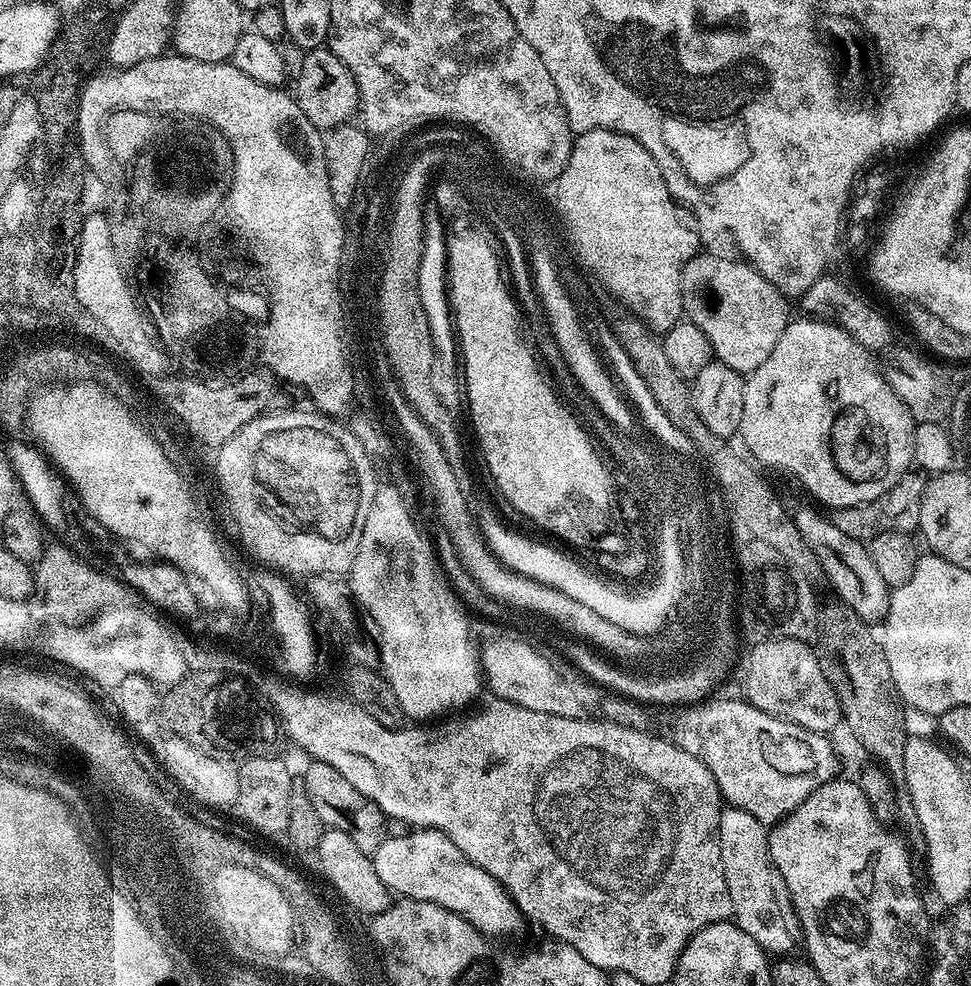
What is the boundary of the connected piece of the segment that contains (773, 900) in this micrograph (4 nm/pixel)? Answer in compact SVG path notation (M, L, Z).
M727 805L721 809L719 848L731 896L733 921L750 938L754 938L764 952L784 958L801 947L803 932L789 891L786 890L786 880L770 858L768 834L767 825L741 808Z

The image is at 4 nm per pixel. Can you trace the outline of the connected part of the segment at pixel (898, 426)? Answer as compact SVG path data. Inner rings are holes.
M803 318L804 320L789 319L786 330L782 330L782 338L778 338L778 346L770 350L770 358L758 366L758 370L747 373L744 381L744 397L742 398L742 422L738 433L739 439L744 439L748 452L760 464L768 468L781 468L789 472L810 495L825 504L828 510L838 508L849 508L859 504L874 502L882 494L886 494L895 484L899 482L913 467L914 461L914 434L916 433L917 421L912 419L910 410L898 398L891 386L886 382L881 365L874 361L873 353L861 346L849 332L831 324L828 320L817 320L815 318Z

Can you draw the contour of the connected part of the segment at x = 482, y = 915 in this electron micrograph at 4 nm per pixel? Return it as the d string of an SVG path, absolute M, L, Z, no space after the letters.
M421 828L408 830L405 836L389 835L381 842L376 852L371 853L374 870L378 870L378 878L386 882L388 891L400 898L421 900L422 902L434 902L451 912L457 912L462 918L466 918L479 932L489 938L501 938L500 936L512 936L520 928L522 911L512 896L498 883L493 876L486 874L482 866L470 862L446 834L442 834L433 828Z

